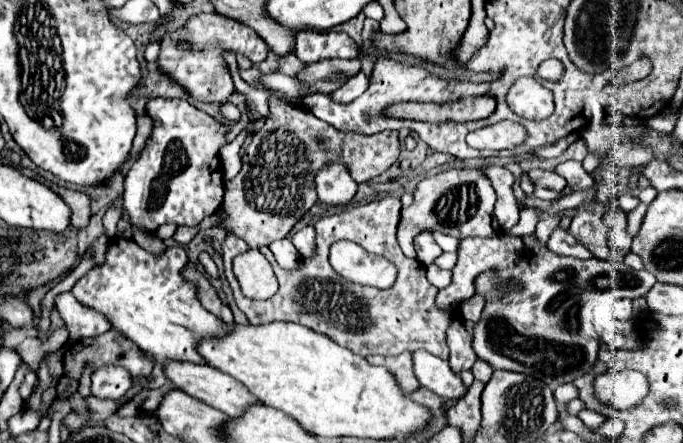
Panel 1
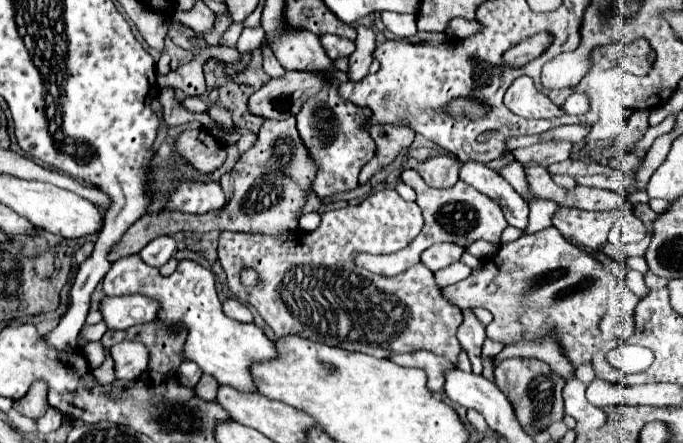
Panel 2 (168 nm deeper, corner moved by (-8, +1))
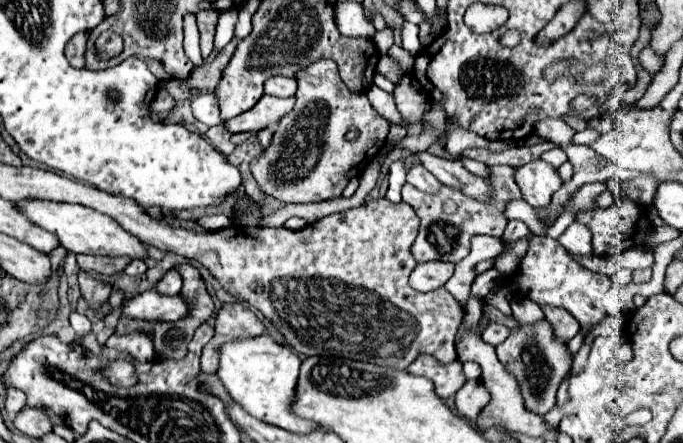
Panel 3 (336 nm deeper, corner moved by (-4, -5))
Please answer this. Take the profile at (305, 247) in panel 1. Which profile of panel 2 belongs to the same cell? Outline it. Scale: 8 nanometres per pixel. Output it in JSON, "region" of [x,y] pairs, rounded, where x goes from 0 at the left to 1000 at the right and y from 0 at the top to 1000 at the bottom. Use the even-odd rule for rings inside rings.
{"region":[[[457,476],[457,481],[442,481],[442,485],[439,485],[439,521],[454,526],[454,521],[460,521],[466,508],[469,508],[469,485],[466,485],[463,476]]]}

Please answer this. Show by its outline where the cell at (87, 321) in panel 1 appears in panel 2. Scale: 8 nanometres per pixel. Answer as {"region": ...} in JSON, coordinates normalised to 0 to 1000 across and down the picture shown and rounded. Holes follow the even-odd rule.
{"region":[[[179,666],[179,670],[152,670],[146,702],[161,743],[187,743],[202,729],[217,729],[228,720],[234,688],[225,675],[211,666]]]}

